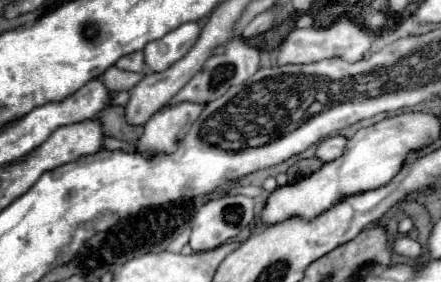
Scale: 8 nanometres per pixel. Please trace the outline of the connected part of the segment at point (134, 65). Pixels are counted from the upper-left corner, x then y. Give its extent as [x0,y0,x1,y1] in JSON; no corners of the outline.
[115,52,143,72]

